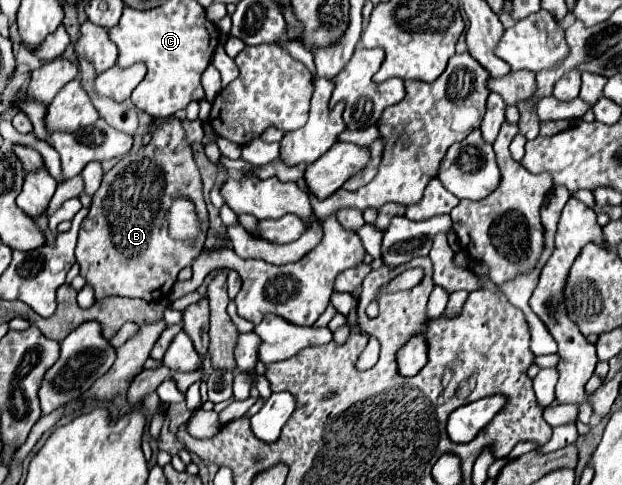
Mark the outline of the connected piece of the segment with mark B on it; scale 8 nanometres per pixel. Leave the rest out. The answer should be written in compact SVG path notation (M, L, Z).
M171 116L165 120L157 120L151 128L155 128L151 142L139 154L119 158L119 162L103 176L101 188L95 192L89 214L83 220L81 230L79 230L75 256L81 266L81 276L95 290L95 300L103 300L105 296L129 296L129 298L141 298L147 302L167 298L171 292L171 286L177 280L179 270L185 266L191 266L193 260L201 254L203 244L205 244L203 236L191 244L173 242L169 238L167 212L171 208L171 200L177 194L185 194L193 198L201 214L201 220L207 220L207 204L203 198L203 182L199 176L199 168L193 160L191 146L185 140L181 122Z

